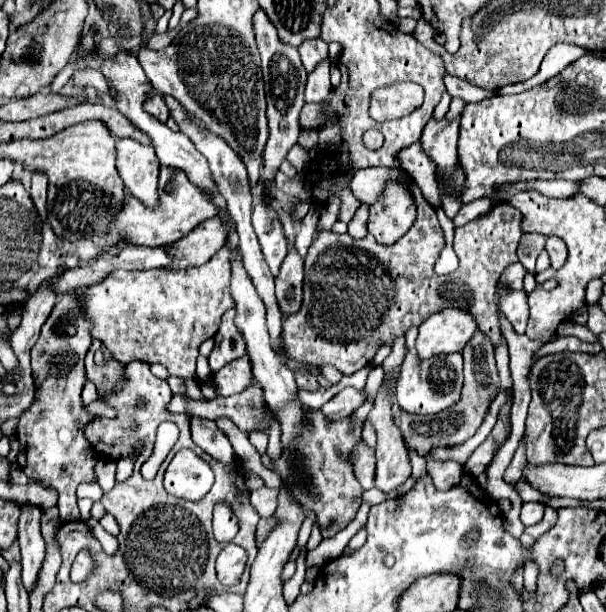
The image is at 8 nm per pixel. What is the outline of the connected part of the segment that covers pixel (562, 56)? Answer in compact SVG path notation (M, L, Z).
M561 43L561 45L555 45L549 49L549 53L545 55L543 63L541 63L541 69L537 71L537 75L533 79L529 79L527 83L515 83L515 85L505 85L499 93L501 95L513 95L513 93L521 93L521 91L527 91L527 89L533 89L541 83L545 83L547 79L559 75L569 63L573 63L575 59L579 59L581 55L585 55L585 51L577 45L567 45L567 43Z

